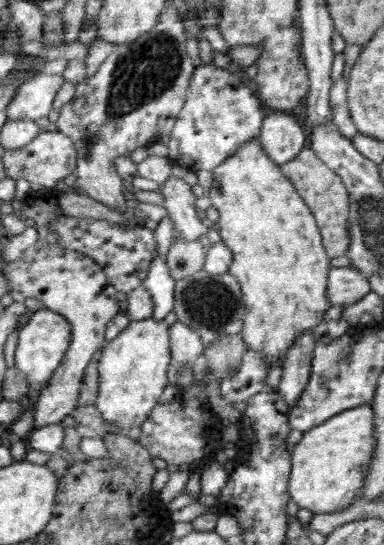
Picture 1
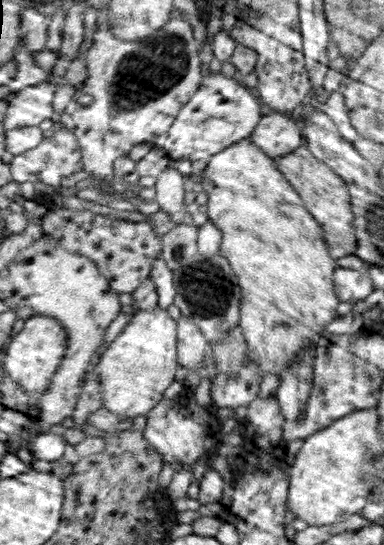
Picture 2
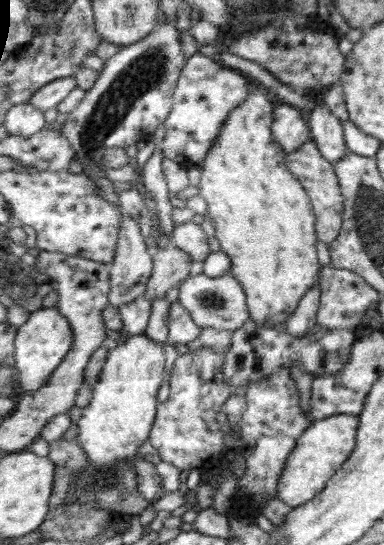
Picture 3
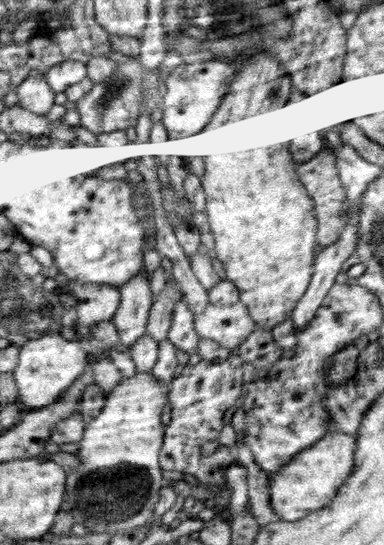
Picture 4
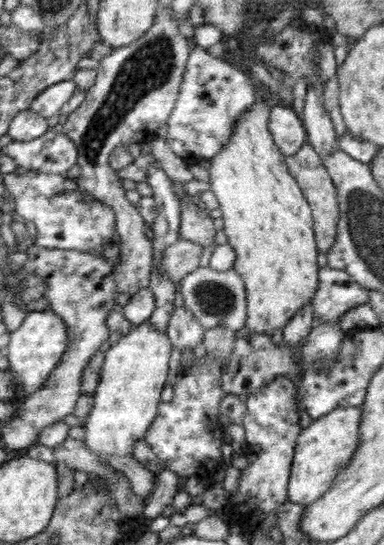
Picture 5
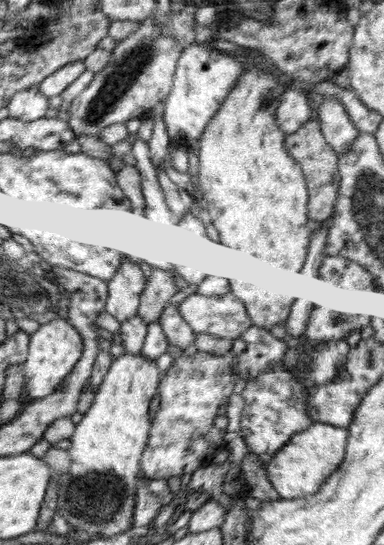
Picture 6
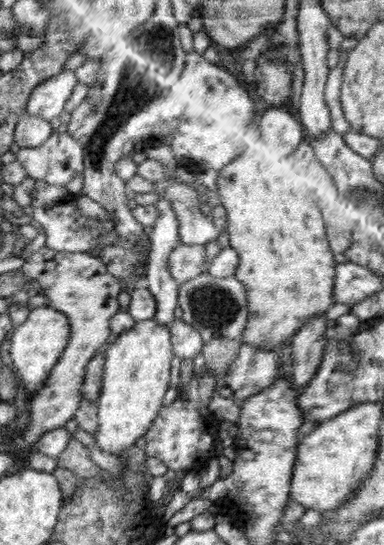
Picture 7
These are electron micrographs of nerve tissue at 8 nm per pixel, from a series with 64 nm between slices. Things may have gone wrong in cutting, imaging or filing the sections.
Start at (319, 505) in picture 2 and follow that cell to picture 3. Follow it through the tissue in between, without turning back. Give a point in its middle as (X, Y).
(329, 444)

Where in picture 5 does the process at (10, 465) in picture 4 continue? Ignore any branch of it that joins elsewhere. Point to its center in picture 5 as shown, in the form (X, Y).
(18, 502)

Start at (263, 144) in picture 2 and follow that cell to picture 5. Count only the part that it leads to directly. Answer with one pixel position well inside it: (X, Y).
(287, 129)

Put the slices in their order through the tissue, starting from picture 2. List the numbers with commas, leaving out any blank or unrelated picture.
2, 1, 7, 5, 3, 6, 4

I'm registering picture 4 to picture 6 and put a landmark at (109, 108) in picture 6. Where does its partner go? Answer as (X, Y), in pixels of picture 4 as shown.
(108, 117)

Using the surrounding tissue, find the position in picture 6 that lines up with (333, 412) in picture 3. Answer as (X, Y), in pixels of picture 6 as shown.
(326, 420)

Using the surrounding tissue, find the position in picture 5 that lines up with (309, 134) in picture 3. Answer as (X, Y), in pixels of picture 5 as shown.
(307, 135)

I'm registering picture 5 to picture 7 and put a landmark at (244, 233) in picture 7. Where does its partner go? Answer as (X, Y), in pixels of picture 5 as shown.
(240, 228)

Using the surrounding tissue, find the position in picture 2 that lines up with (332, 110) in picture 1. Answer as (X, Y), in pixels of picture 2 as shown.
(330, 113)

